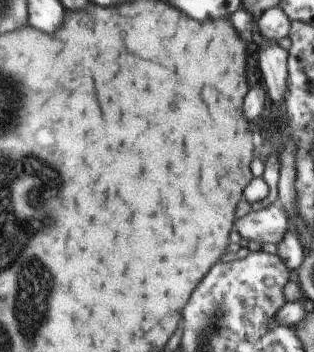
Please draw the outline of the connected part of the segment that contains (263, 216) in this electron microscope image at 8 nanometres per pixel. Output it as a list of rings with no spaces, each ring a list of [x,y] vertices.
[[[274,203],[260,211],[251,210],[244,217],[235,218],[234,229],[241,237],[258,243],[277,243],[289,227],[288,213]]]

